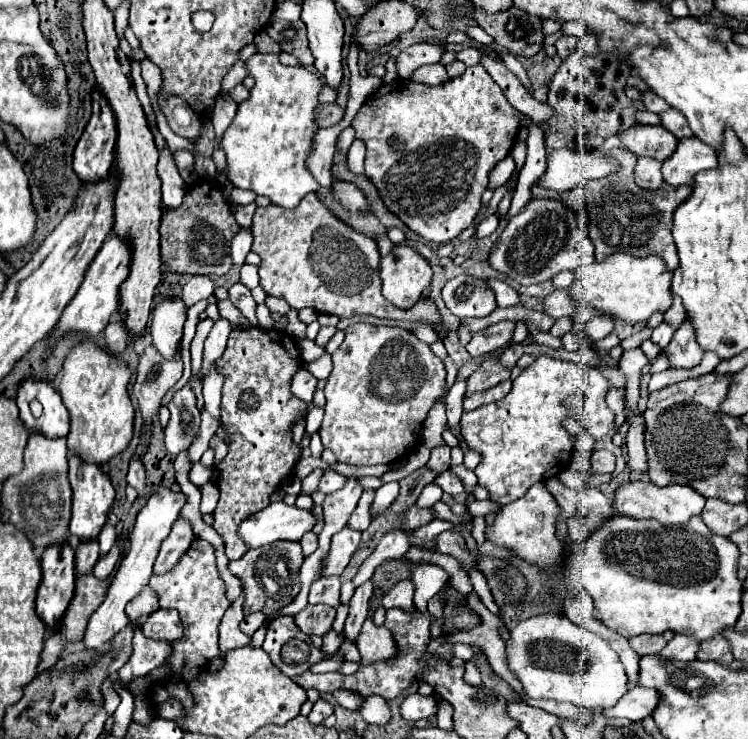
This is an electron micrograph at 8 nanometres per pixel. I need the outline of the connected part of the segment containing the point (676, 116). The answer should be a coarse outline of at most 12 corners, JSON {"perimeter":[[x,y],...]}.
{"perimeter":[[675,109],[659,113],[661,125],[677,139],[691,137],[685,115]]}

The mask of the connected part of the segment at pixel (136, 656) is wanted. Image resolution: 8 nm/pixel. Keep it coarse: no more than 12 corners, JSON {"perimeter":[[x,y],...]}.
{"perimeter":[[133,629],[131,659],[117,671],[121,687],[171,655],[171,643]]}

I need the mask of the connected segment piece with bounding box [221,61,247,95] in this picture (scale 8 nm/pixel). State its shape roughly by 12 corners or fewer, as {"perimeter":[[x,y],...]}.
{"perimeter":[[241,61],[221,81],[221,93],[229,93],[247,77]]}

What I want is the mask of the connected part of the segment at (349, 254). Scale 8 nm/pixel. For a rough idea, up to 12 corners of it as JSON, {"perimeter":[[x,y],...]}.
{"perimeter":[[315,193],[253,217],[261,287],[293,309],[441,325],[381,295],[375,241]]}

